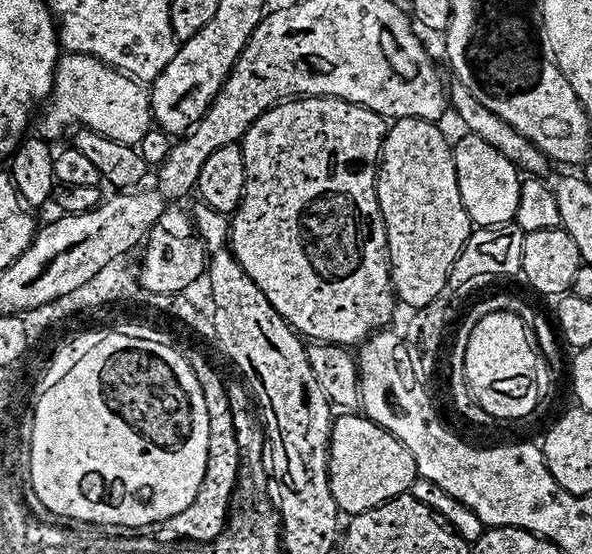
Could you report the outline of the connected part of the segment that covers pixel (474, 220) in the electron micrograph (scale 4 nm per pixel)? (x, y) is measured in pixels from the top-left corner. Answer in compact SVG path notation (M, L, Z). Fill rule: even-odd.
M466 133L464 137L458 140L457 146L455 142L452 147L453 167L457 170L459 196L469 213L470 223L479 227L514 221L522 184L522 179L517 178L518 167L513 166L507 156L484 142L478 134Z

